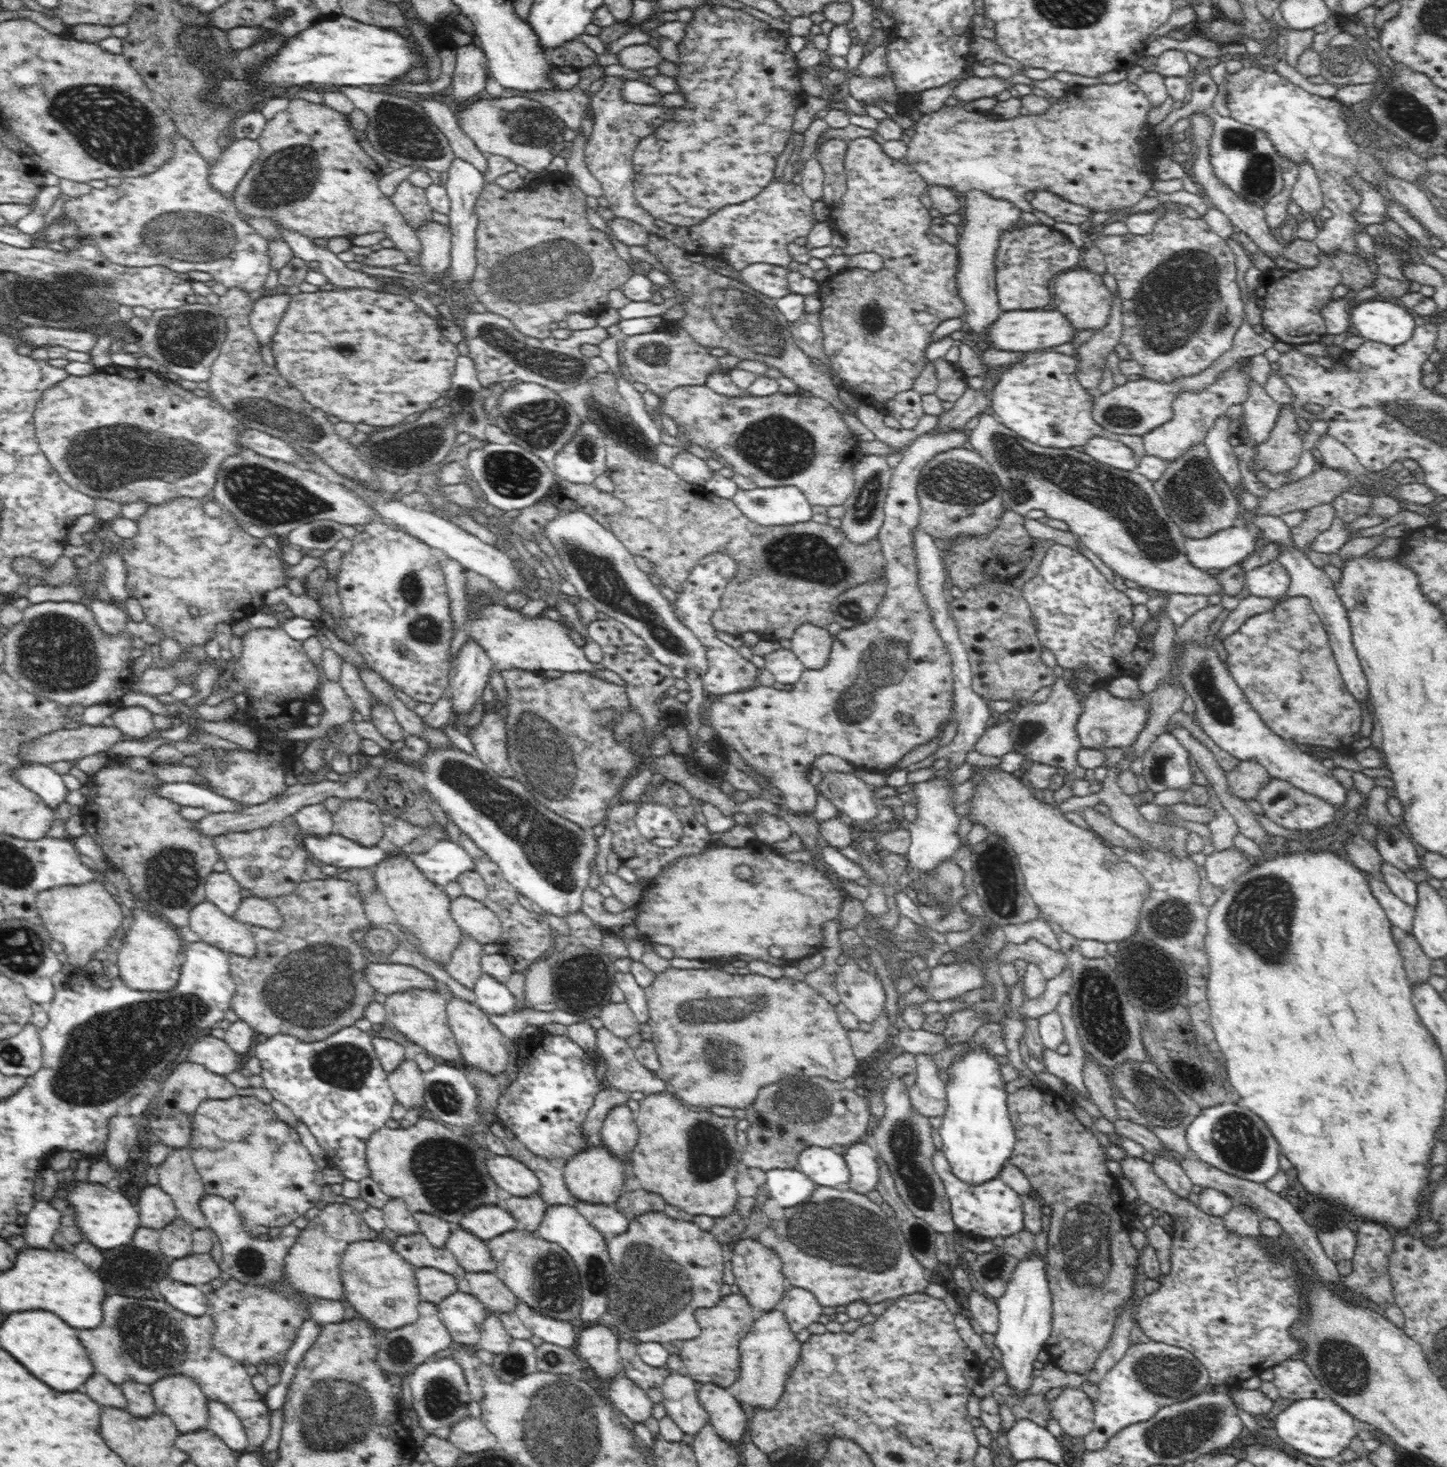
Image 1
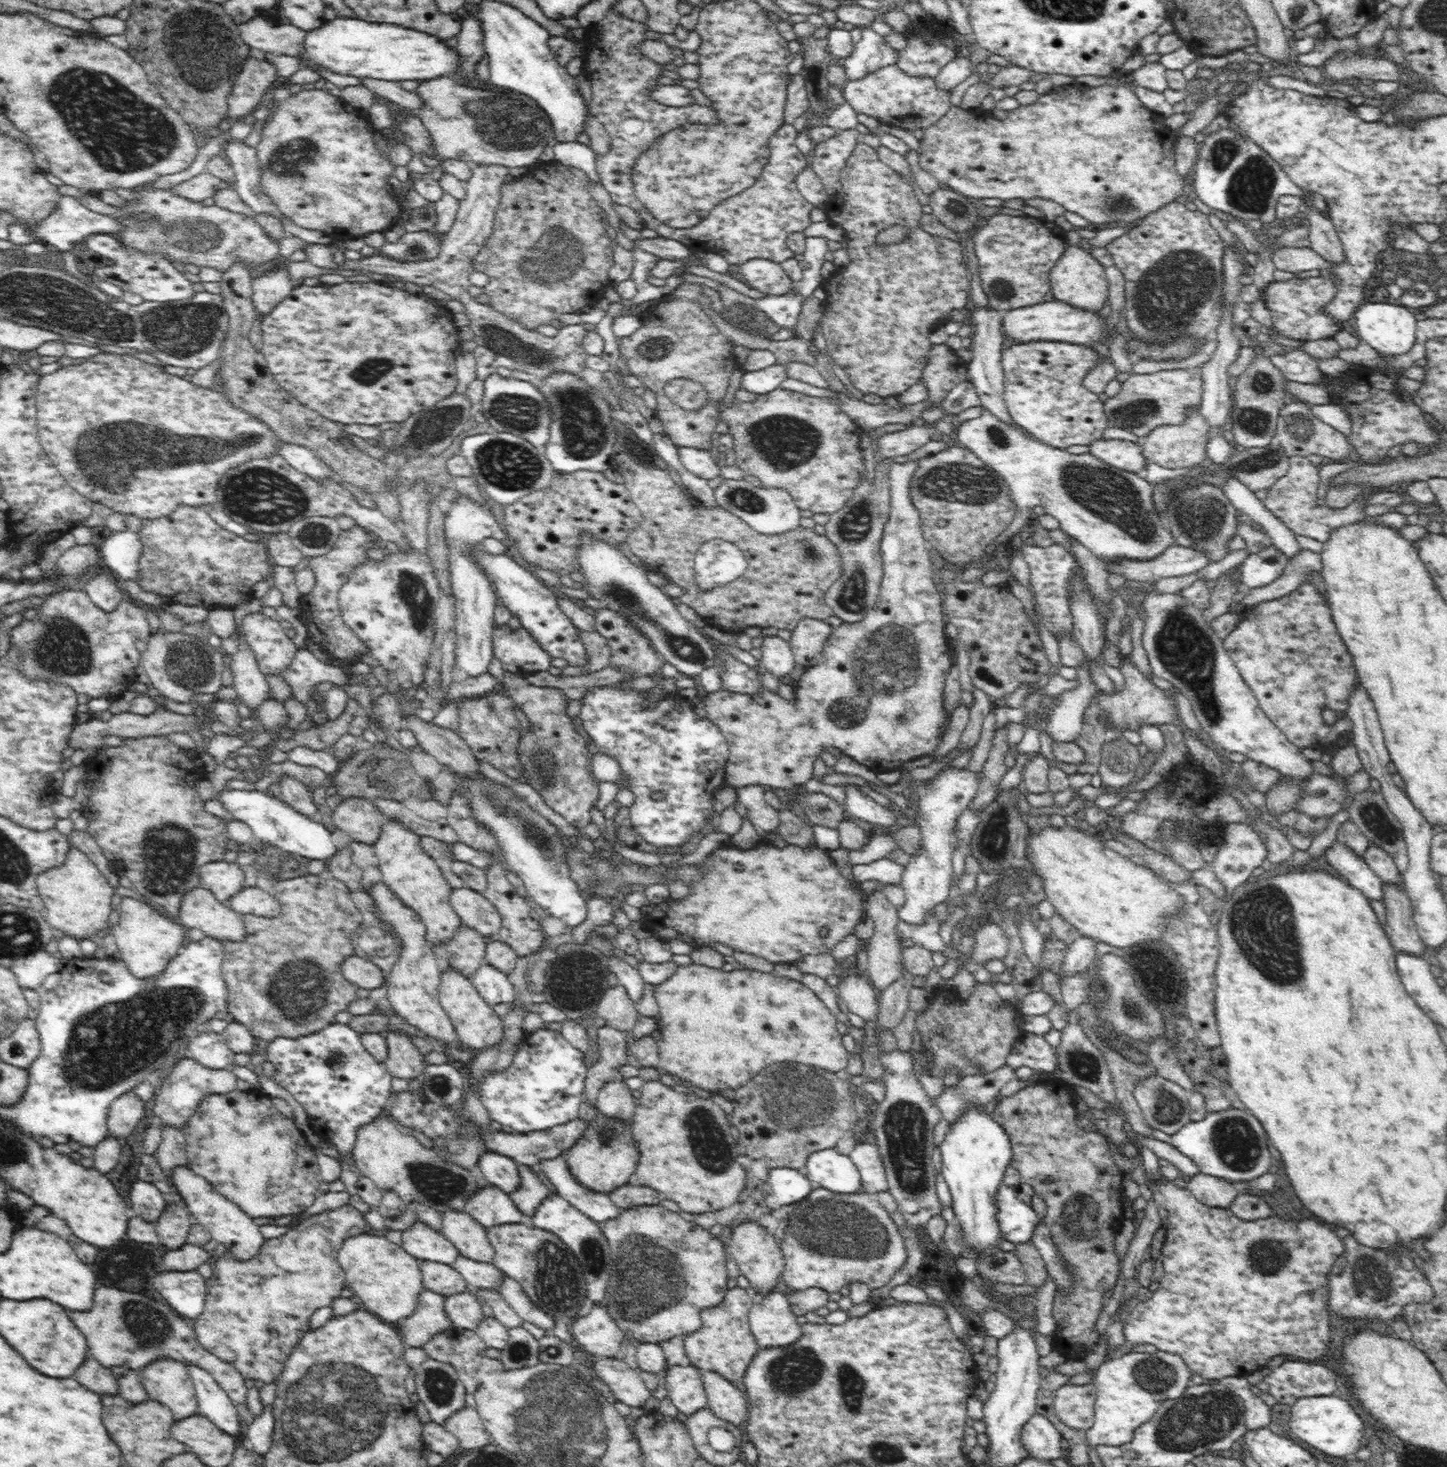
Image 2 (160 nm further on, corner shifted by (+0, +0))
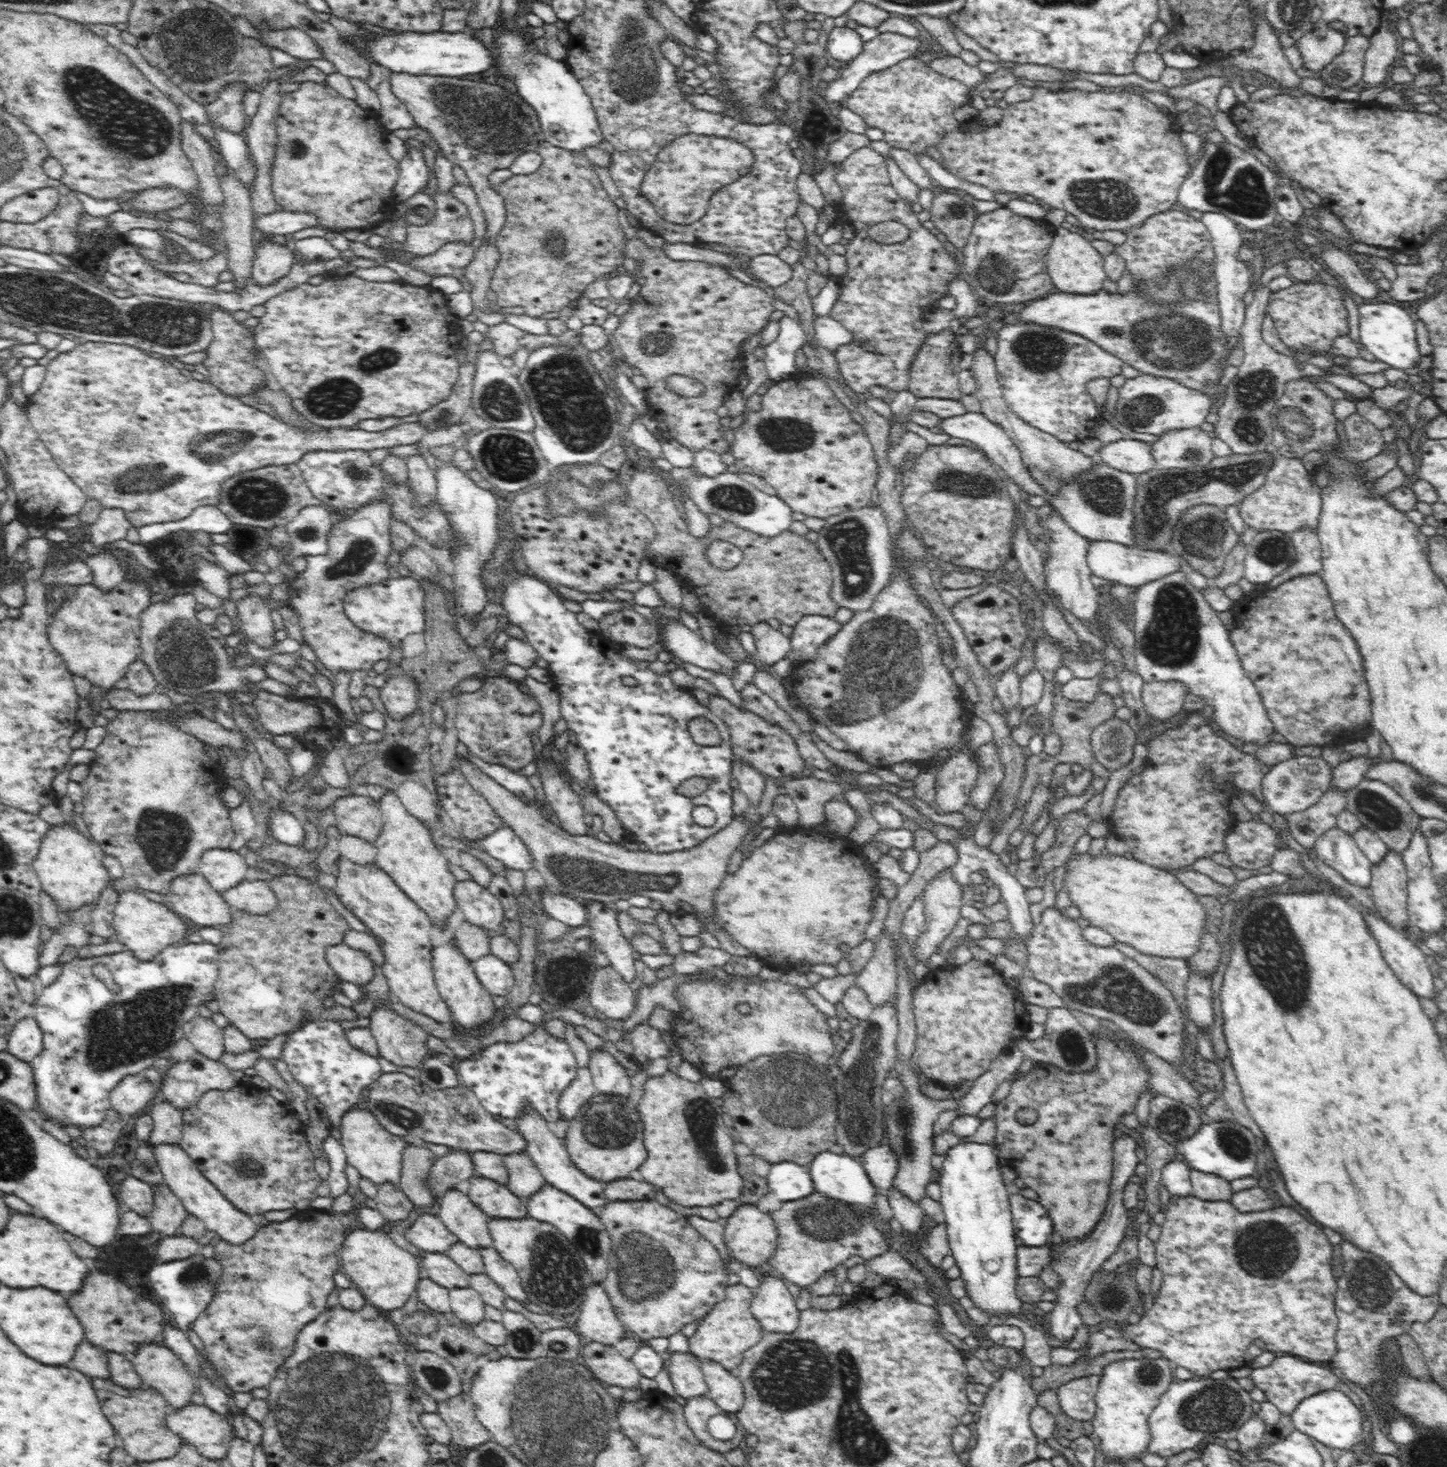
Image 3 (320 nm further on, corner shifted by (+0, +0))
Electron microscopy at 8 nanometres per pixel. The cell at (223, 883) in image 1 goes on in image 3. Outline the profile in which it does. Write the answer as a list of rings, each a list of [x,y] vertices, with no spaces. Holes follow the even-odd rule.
[[[215,848],[204,852],[198,868],[198,872],[202,873],[219,893],[242,882],[246,878],[246,870],[248,865],[244,856],[229,848]]]

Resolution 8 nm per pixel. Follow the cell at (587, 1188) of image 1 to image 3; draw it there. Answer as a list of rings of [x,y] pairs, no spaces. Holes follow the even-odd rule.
[[[636,1088],[630,1098],[598,1094],[591,1102],[583,1104],[575,1118],[570,1120],[565,1147],[572,1162],[588,1175],[588,1178],[612,1183],[618,1178],[630,1176],[630,1172],[646,1160],[646,1148],[643,1144],[644,1125],[637,1109],[641,1093],[641,1089]]]

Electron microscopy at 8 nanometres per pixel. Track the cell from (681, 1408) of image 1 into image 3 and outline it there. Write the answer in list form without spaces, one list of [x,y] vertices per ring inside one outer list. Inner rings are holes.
[[[681,1351],[673,1352],[669,1360],[670,1380],[676,1389],[676,1394],[688,1400],[707,1393],[705,1376],[700,1368],[702,1360],[690,1352]]]

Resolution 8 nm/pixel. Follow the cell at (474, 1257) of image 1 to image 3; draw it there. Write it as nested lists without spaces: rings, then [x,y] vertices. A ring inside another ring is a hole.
[[[452,1188],[442,1194],[438,1203],[440,1212],[437,1217],[452,1234],[456,1235],[457,1242],[475,1250],[493,1246],[488,1228],[490,1218],[481,1214],[480,1208],[467,1194]]]

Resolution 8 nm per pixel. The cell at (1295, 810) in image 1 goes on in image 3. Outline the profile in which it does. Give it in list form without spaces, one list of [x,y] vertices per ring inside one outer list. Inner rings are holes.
[[[1368,755],[1352,757],[1350,760],[1341,761],[1332,768],[1332,787],[1348,792],[1369,776],[1371,766],[1376,760]]]

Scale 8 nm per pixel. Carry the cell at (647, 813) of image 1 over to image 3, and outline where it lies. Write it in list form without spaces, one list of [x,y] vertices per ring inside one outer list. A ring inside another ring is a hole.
[[[519,576],[512,580],[510,584],[504,587],[504,594],[500,598],[500,604],[505,608],[507,612],[507,621],[511,624],[518,625],[526,634],[527,641],[539,654],[539,658],[546,660],[548,662],[547,670],[549,671],[554,687],[558,691],[558,698],[560,700],[560,712],[561,717],[564,718],[567,728],[571,730],[573,737],[577,740],[577,745],[584,749],[586,760],[588,761],[590,772],[592,772],[592,779],[594,779],[595,795],[604,803],[607,804],[620,820],[620,824],[625,828],[629,839],[633,841],[642,842],[646,844],[647,850],[655,853],[666,853],[666,852],[676,852],[680,850],[688,850],[695,847],[697,844],[703,842],[704,839],[715,835],[716,832],[722,830],[722,828],[727,827],[733,819],[734,812],[732,812],[732,791],[730,787],[731,779],[731,768],[733,762],[732,750],[729,750],[729,730],[725,726],[724,722],[712,713],[710,707],[700,705],[696,697],[691,690],[680,689],[678,686],[674,685],[674,682],[670,679],[669,673],[658,674],[654,673],[648,667],[648,661],[636,661],[634,659],[627,658],[620,654],[620,645],[610,640],[606,640],[595,632],[590,632],[583,628],[577,619],[576,613],[564,607],[562,603],[562,597],[554,594],[552,592],[553,586],[549,586],[544,581],[541,581],[538,577],[532,576]],[[692,718],[707,718],[711,720],[716,728],[719,730],[722,743],[717,746],[702,746],[696,744],[692,739],[692,736],[688,732],[688,722]],[[700,777],[709,778],[712,780],[710,785],[704,792],[698,796],[685,796],[676,792],[678,787],[685,780],[690,780],[690,778]],[[695,806],[709,806],[716,813],[716,822],[710,827],[704,827],[696,824],[692,819],[692,810]]]

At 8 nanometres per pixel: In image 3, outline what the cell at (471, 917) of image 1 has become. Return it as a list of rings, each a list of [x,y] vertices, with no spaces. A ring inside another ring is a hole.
[[[474,880],[458,881],[454,888],[454,899],[470,924],[488,931],[496,930],[503,924],[502,903],[487,887],[481,887]]]

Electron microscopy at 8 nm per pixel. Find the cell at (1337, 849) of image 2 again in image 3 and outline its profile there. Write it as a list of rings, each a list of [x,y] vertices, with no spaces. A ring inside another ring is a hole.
[[[1334,826],[1316,839],[1314,848],[1324,864],[1337,870],[1350,883],[1368,888],[1372,863],[1352,835]]]

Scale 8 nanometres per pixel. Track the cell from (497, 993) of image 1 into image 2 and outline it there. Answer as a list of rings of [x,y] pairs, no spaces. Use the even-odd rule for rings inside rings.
[[[485,962],[469,980],[487,1004],[511,1004],[515,1000],[514,986],[508,976],[494,965]]]

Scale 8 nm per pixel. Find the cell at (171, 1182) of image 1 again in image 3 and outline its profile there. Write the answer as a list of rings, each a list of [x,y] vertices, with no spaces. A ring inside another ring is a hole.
[[[168,1102],[152,1106],[150,1117],[154,1121],[149,1142],[152,1145],[180,1146],[183,1140],[183,1111],[170,1107]]]

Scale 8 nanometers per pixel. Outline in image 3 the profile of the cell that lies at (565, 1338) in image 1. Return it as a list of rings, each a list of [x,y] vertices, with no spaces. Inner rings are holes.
[[[494,1246],[487,1249],[480,1249],[482,1261],[484,1262],[485,1272],[490,1278],[504,1289],[508,1297],[520,1302],[529,1301],[528,1295],[524,1292],[518,1271],[511,1267],[500,1257],[500,1253],[494,1249]]]

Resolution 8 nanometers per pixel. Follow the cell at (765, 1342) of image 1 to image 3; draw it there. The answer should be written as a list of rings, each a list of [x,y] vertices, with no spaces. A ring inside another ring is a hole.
[[[761,1274],[760,1284],[750,1306],[752,1316],[763,1332],[791,1334],[799,1327],[800,1309],[787,1283],[778,1277]]]

